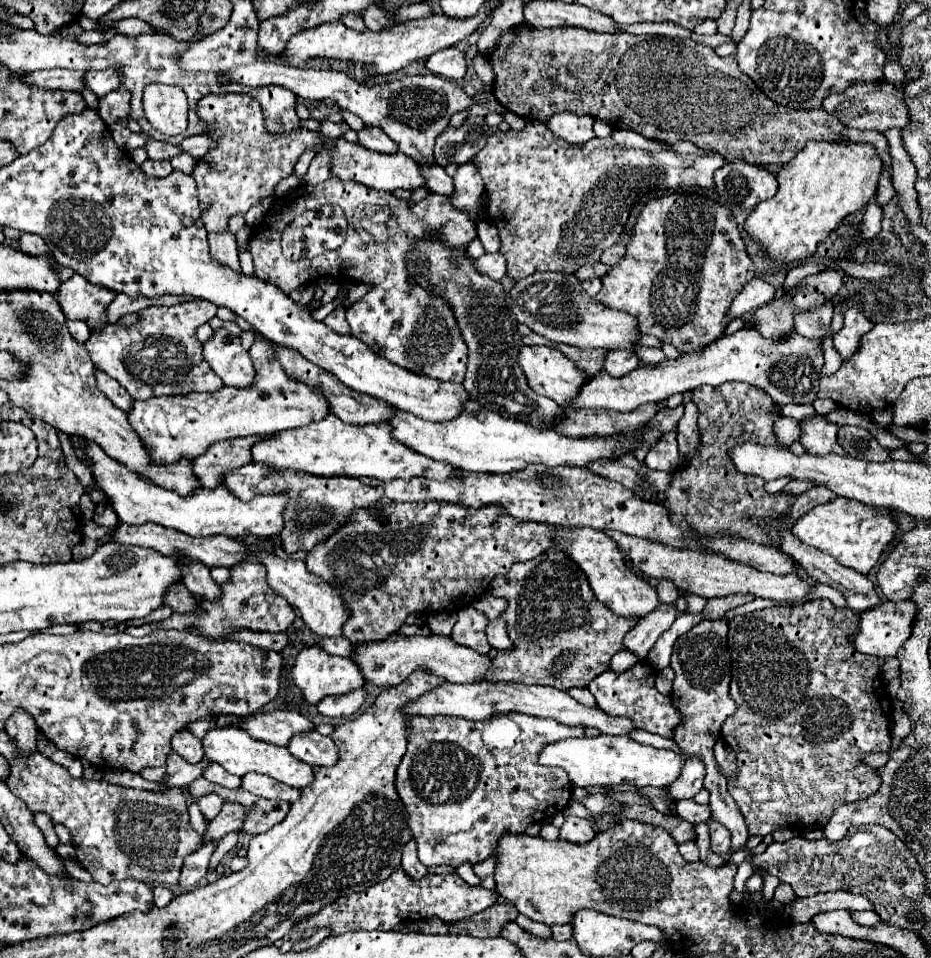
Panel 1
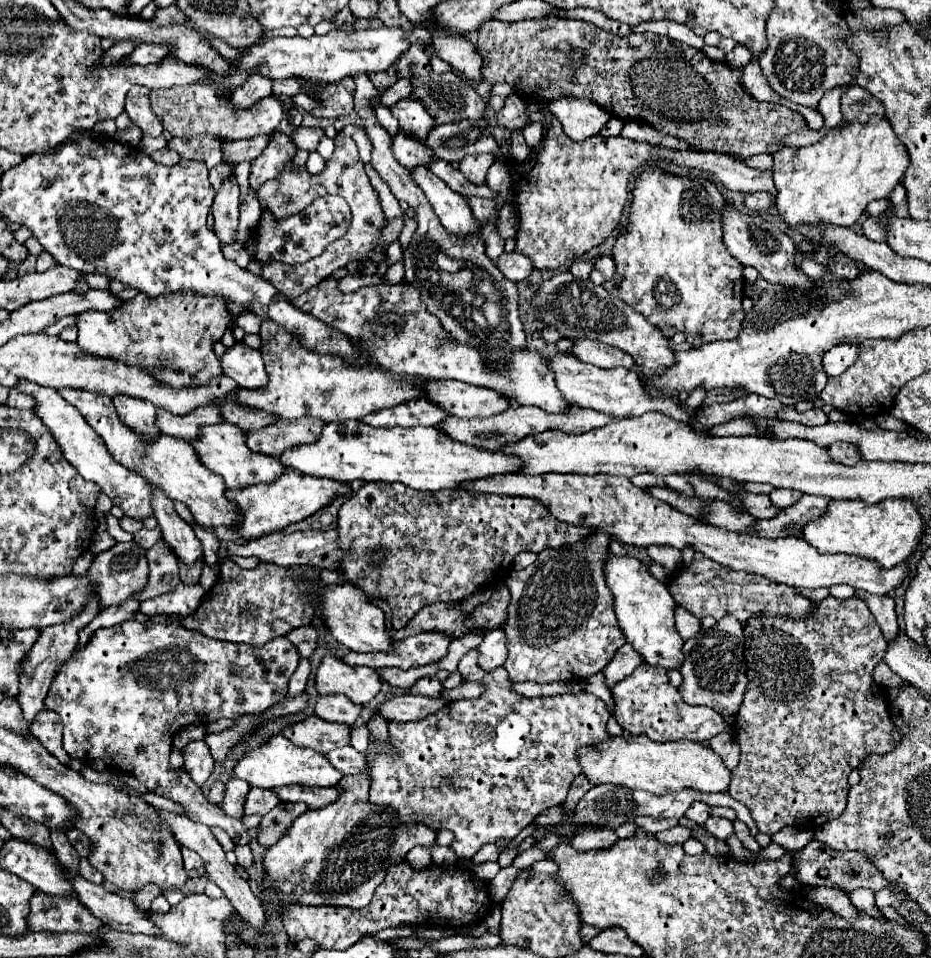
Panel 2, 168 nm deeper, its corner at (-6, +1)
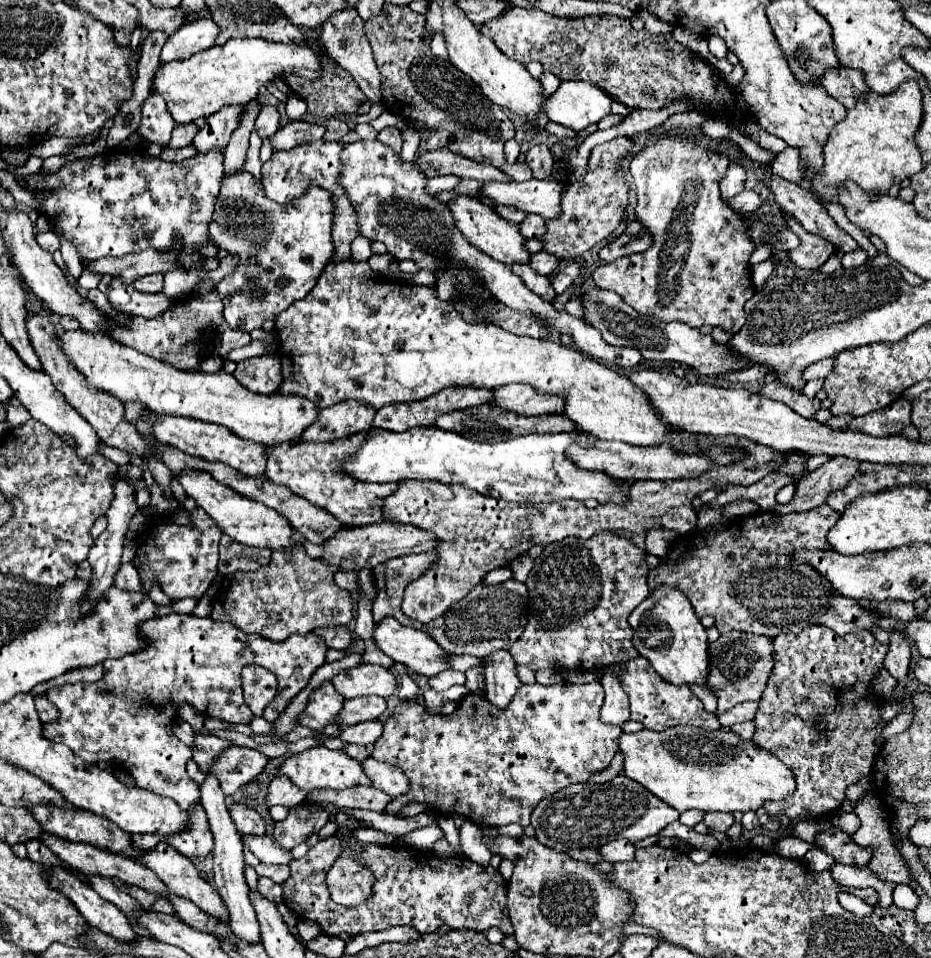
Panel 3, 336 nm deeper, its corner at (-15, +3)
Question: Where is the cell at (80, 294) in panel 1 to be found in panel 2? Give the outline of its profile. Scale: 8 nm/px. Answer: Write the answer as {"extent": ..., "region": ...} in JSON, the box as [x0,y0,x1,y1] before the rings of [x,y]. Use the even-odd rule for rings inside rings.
{"extent":[110,281,138,301],"region":[[[110,281],[110,293],[114,293],[114,297],[120,301],[128,301],[138,291],[136,289],[122,289],[122,285],[118,285],[118,281]]]}

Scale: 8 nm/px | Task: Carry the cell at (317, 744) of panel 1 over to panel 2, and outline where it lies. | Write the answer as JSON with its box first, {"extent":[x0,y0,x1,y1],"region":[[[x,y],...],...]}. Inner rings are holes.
{"extent":[328,745,366,775],"region":[[[346,745],[346,747],[340,747],[340,749],[332,749],[328,753],[328,761],[330,765],[334,765],[340,773],[344,775],[354,775],[362,769],[366,769],[366,761],[364,761],[364,755],[358,753],[354,747]]]}

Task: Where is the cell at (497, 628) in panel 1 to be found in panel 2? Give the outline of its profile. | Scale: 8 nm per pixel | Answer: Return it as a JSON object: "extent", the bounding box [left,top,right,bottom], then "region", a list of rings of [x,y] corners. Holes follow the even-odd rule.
{"extent":[478,629,508,671],"region":[[[494,629],[486,633],[484,641],[478,645],[480,657],[478,663],[484,671],[492,671],[498,665],[504,665],[508,649],[506,649],[506,633],[502,629]]]}

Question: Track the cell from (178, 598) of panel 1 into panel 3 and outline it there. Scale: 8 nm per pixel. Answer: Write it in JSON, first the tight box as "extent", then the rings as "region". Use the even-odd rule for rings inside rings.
{"extent":[115,563,141,591],"region":[[[123,563],[119,571],[115,573],[115,585],[119,589],[129,589],[129,591],[141,591],[139,587],[139,575],[133,563]]]}

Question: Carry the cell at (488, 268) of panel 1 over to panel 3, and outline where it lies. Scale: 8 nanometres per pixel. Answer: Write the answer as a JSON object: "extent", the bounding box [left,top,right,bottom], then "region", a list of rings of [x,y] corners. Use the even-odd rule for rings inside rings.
{"extent":[531,251,561,275],"region":[[[541,251],[541,253],[535,253],[533,257],[531,257],[531,267],[537,271],[537,273],[541,273],[541,275],[551,275],[557,267],[559,267],[559,263],[561,263],[561,259],[557,259],[555,255],[549,255],[549,253],[545,253],[545,251]]]}

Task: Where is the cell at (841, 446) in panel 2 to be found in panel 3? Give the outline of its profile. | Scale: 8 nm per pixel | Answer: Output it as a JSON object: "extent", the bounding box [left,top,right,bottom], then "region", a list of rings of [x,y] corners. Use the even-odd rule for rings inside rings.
{"extent":[775,457,859,513],"region":[[[833,457],[829,463],[821,465],[809,477],[797,483],[795,497],[789,505],[777,505],[775,509],[779,513],[797,513],[797,511],[809,511],[823,503],[827,503],[829,493],[843,489],[856,474],[859,467],[857,459],[849,457]]]}

